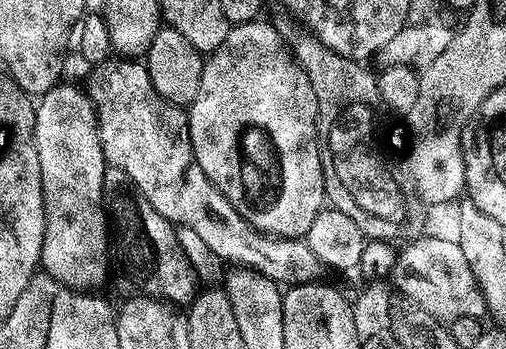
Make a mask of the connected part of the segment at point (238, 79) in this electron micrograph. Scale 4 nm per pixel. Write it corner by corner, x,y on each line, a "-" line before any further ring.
265,19
232,26
227,39
223,39
223,43
219,43
216,51
204,58
201,67
199,91
195,95
193,104
188,106
187,112
189,115
189,138
193,148
194,162
213,186
225,196
225,201
231,203
231,207
245,220
245,224
250,225
254,231
270,237
280,239
304,238
309,232
311,223
315,223
315,215
319,215
326,204
321,148
317,145
317,104
315,103
315,91
311,91
311,83
307,79
307,75
298,65
287,41
284,41
277,34
276,27
268,25

